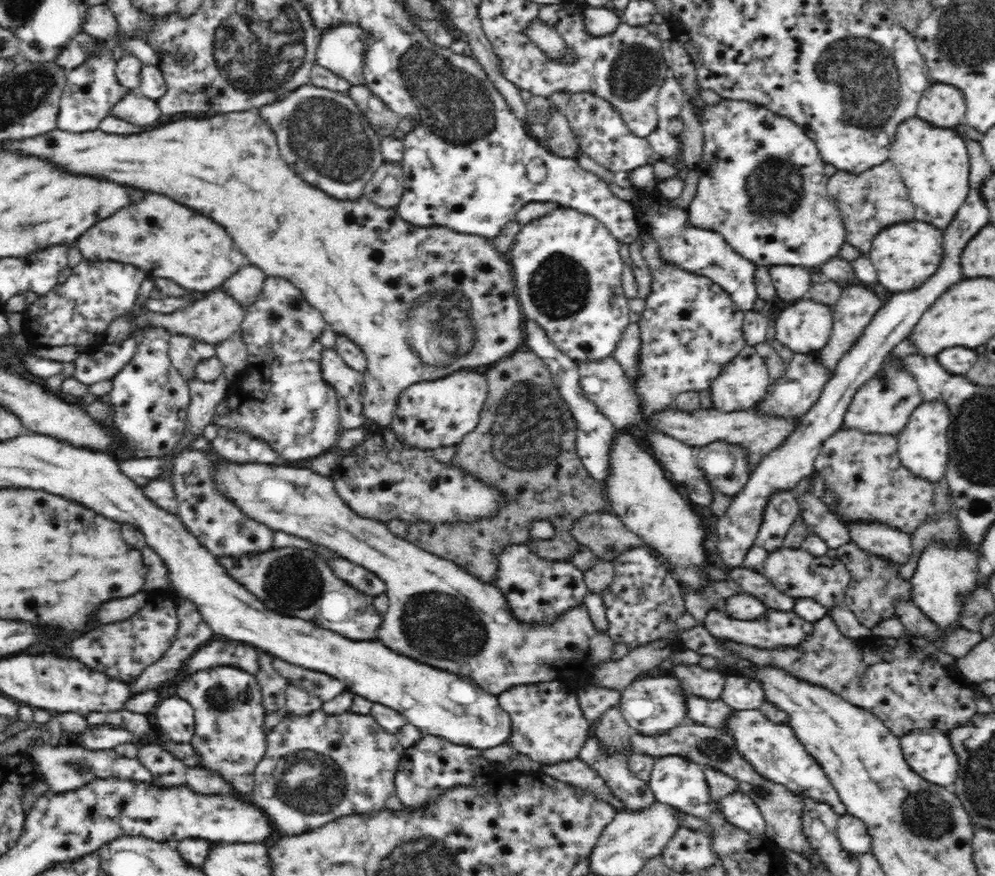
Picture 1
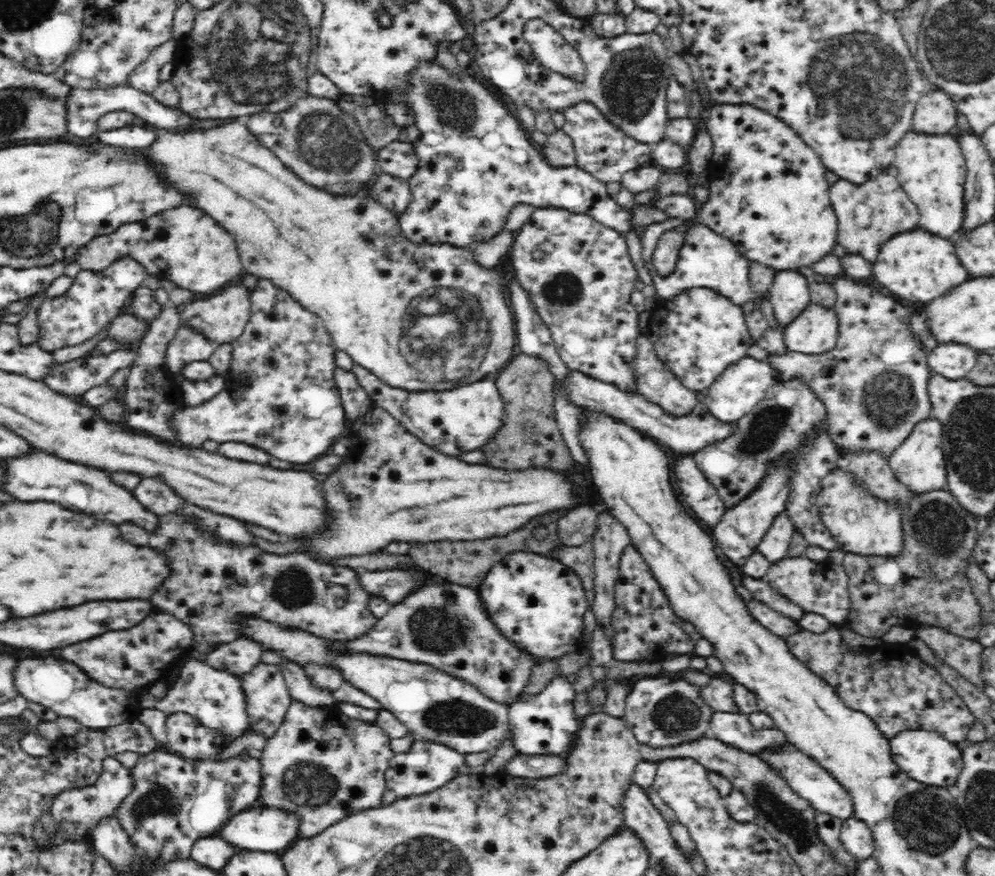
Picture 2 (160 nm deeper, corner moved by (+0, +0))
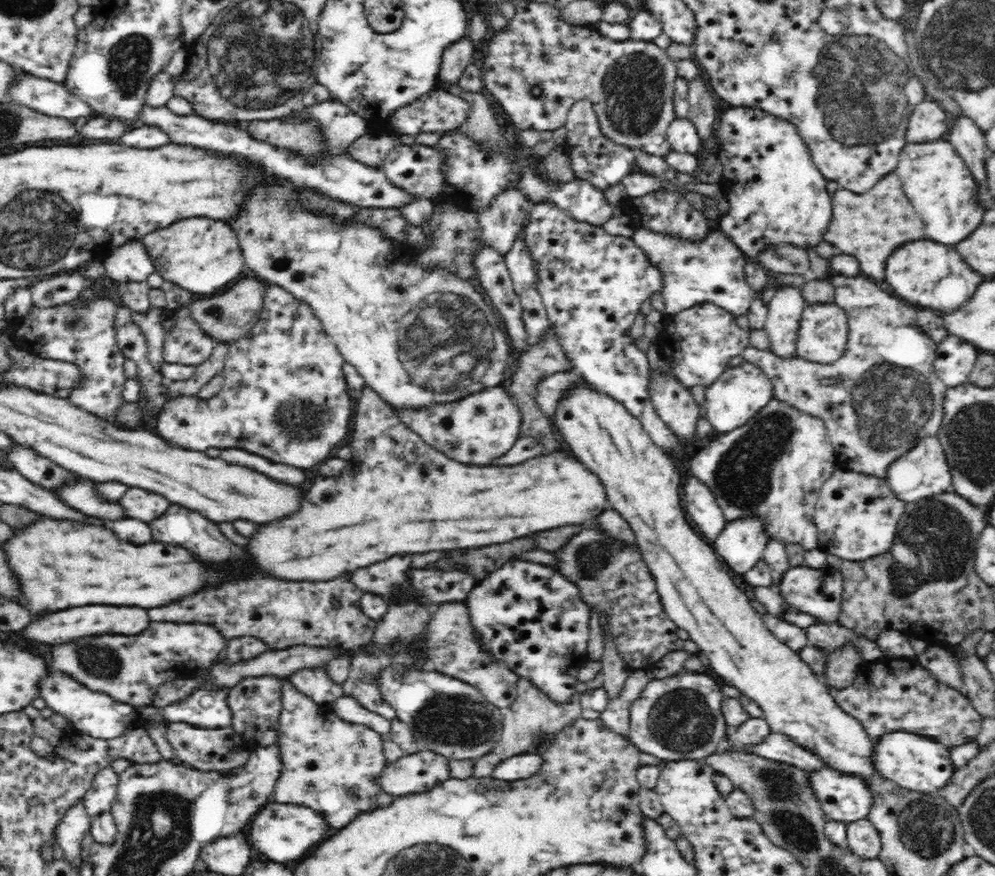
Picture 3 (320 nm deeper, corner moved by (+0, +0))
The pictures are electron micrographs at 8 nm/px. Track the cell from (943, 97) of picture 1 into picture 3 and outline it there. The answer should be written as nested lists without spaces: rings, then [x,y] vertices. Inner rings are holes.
[[[926,99],[911,113],[906,128],[906,144],[926,143],[945,138],[950,115],[936,102]]]

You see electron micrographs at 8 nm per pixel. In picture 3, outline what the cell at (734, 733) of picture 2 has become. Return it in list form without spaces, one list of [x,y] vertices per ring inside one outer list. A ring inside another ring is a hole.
[[[772,732],[766,737],[764,742],[753,746],[752,753],[768,760],[793,764],[808,773],[819,771],[824,767],[830,767],[815,752],[799,746],[786,735]]]

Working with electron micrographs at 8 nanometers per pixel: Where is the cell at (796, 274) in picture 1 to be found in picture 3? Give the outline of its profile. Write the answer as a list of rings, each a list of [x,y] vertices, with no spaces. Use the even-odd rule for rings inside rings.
[[[779,287],[767,304],[768,314],[763,327],[768,335],[768,351],[782,359],[798,357],[795,340],[803,310],[808,305],[799,288]]]

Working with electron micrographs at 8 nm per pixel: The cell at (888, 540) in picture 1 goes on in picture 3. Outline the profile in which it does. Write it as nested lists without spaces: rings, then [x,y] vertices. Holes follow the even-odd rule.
[[[837,468],[824,482],[815,504],[818,550],[843,561],[860,562],[892,549],[906,503],[892,492],[886,479]]]

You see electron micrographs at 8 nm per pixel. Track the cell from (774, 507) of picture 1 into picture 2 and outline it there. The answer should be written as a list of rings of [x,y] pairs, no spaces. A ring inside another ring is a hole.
[[[784,509],[778,516],[774,517],[756,551],[764,554],[770,564],[786,558],[788,546],[795,531],[793,521],[787,510]]]

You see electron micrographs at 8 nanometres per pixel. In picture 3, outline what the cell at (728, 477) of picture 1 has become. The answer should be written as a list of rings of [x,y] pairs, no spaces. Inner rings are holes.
[[[772,398],[741,427],[724,433],[698,451],[690,461],[690,476],[701,480],[716,499],[727,523],[746,517],[758,517],[769,540],[782,542],[785,547],[798,544],[807,552],[817,549],[819,536],[814,523],[815,504],[822,485],[838,468],[836,455],[822,419],[790,407]]]

